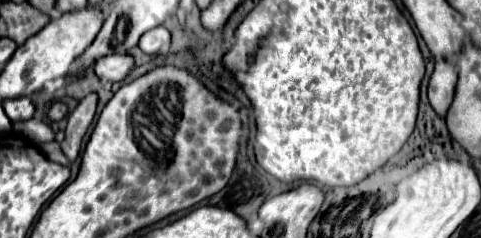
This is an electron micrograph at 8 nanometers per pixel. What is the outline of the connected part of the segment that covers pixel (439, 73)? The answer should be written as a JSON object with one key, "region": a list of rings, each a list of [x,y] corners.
{"region":[[[435,59],[435,69],[429,79],[429,103],[439,115],[445,115],[453,95],[455,95],[455,83],[457,83],[457,71],[451,59]]]}

